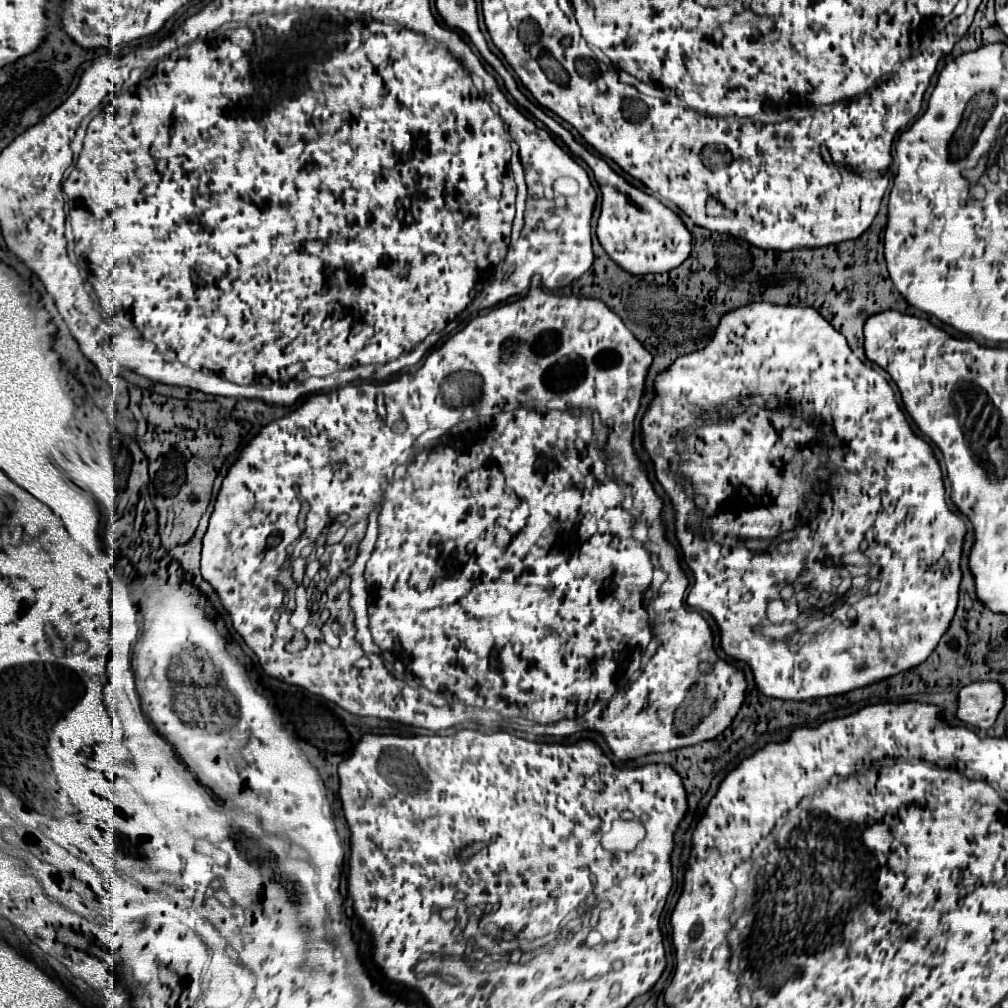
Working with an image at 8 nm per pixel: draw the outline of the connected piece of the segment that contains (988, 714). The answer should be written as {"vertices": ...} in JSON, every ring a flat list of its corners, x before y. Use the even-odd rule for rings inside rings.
{"vertices":[[973,682,957,692,957,720,989,730,1003,708,1005,692,997,682]]}

